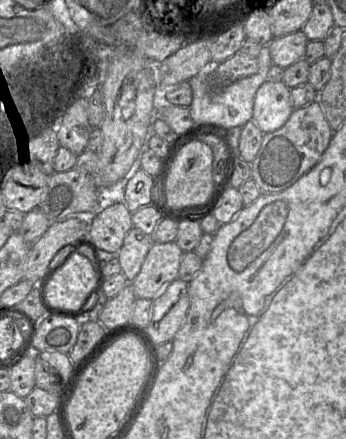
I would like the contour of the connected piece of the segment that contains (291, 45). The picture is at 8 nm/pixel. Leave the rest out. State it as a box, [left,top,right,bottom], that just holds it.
[268,30,308,69]

